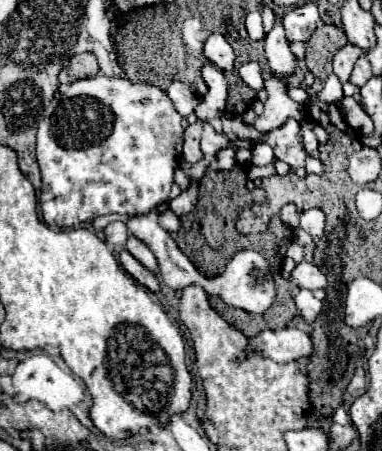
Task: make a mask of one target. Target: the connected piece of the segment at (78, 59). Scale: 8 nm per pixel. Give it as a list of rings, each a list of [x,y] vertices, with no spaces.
[[[79,54],[79,56],[73,56],[69,66],[61,70],[59,82],[61,84],[71,84],[75,80],[91,78],[91,76],[97,76],[97,74],[99,74],[97,58],[93,54]]]

